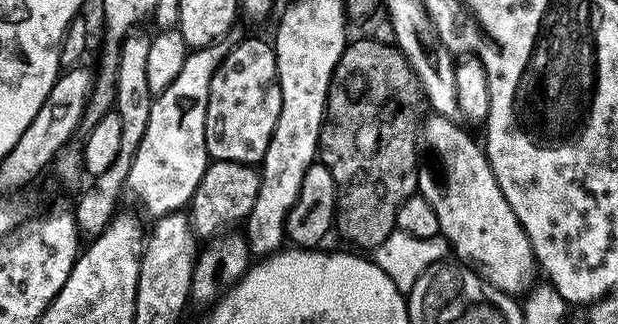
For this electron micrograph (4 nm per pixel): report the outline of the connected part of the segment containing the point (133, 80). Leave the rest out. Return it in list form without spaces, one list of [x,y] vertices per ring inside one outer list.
[[[135,29],[124,37],[120,45],[120,61],[116,71],[116,93],[114,94],[113,111],[120,113],[121,136],[120,153],[116,153],[116,161],[104,173],[93,176],[90,184],[82,191],[78,204],[72,207],[74,224],[78,226],[83,236],[99,235],[119,208],[118,197],[124,193],[126,178],[132,169],[132,161],[136,157],[136,149],[140,149],[140,141],[144,141],[144,129],[148,129],[148,116],[152,113],[155,95],[148,89],[147,62],[148,45],[151,36],[145,35],[142,29]]]

